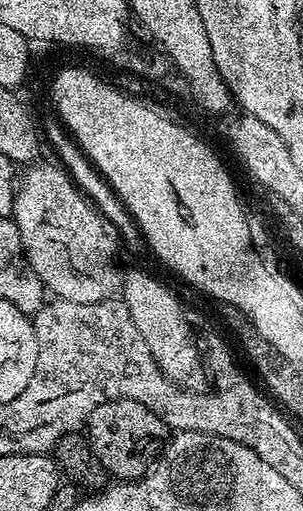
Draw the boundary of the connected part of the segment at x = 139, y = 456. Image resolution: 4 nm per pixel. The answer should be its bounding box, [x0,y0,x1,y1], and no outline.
[88,399,168,480]

